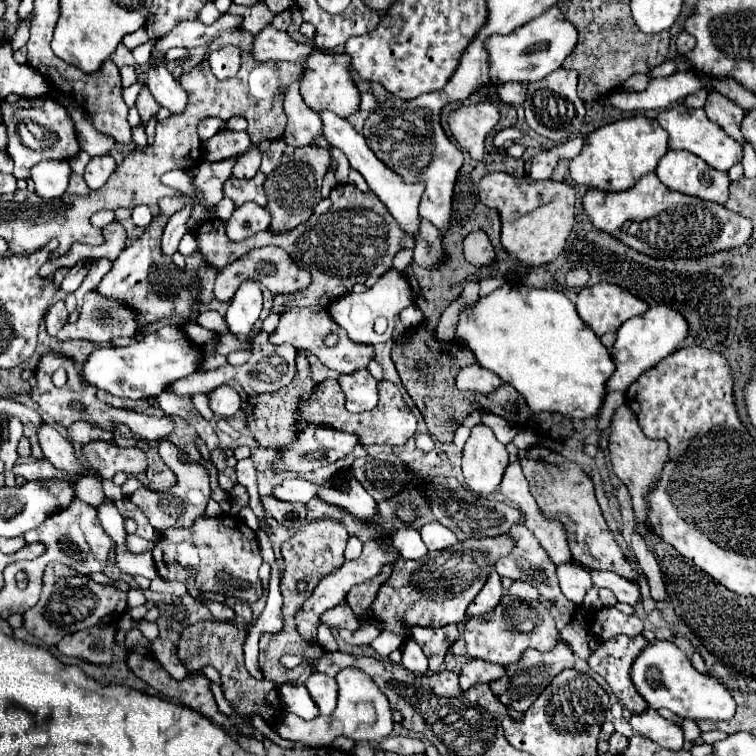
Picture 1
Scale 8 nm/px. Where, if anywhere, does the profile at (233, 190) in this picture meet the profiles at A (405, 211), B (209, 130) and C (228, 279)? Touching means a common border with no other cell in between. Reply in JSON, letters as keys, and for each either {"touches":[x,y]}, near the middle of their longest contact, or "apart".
{"A":"apart","B":"apart","C":"apart"}

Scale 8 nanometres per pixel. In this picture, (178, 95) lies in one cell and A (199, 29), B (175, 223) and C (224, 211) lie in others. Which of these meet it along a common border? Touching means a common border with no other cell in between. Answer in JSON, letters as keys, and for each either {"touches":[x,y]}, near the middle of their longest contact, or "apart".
{"A":{"touches":[157,56]},"B":"apart","C":"apart"}

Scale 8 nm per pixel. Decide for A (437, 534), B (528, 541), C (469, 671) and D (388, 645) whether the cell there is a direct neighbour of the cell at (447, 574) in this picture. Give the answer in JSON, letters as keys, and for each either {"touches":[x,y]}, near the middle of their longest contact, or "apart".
{"A":{"touches":[445,548]},"B":{"touches":[508,553]},"C":"apart","D":{"touches":[394,634]}}

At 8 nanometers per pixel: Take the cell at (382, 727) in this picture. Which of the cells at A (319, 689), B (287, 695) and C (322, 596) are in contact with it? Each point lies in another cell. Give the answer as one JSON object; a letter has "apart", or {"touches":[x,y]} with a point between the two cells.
{"A":{"touches":[336,699]},"B":{"touches":[301,717]},"C":"apart"}

